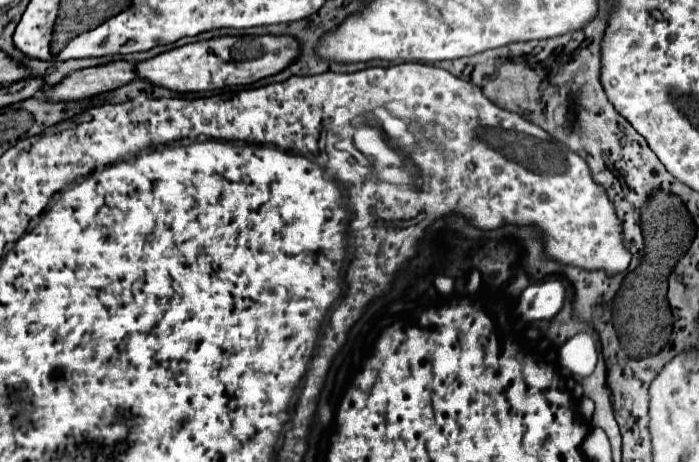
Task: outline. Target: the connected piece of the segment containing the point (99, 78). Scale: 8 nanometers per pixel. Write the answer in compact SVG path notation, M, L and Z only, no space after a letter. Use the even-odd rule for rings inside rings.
M117 60L103 66L77 70L71 76L67 76L61 84L47 88L43 94L49 100L83 100L117 90L135 78L137 78L135 64Z

